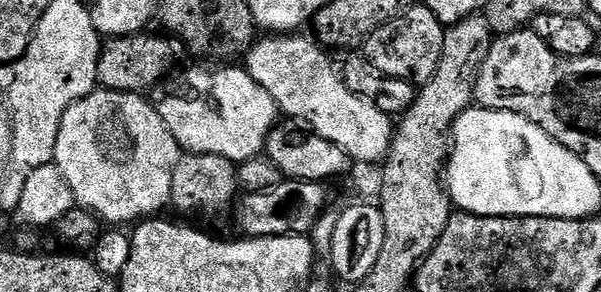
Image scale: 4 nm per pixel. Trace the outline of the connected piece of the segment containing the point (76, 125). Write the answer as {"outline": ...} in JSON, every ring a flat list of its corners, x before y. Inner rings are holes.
{"outline":[[97,88,89,96,85,96,81,100,77,100,63,114,61,120,61,128,57,132,57,148,53,165,59,169,61,176,65,176,65,180,69,184,69,188,73,192,76,203,82,209,90,210,91,213,99,215,100,219,107,224,127,224,123,222,138,223,140,220,150,219,152,216,168,209,171,201,171,193,173,192,173,172,177,168,181,157,181,151,177,140,173,140,173,132,169,132,169,128,165,128,165,120,161,120,158,109,154,105,151,106,146,102,143,94,127,94,123,90,105,90]]}

